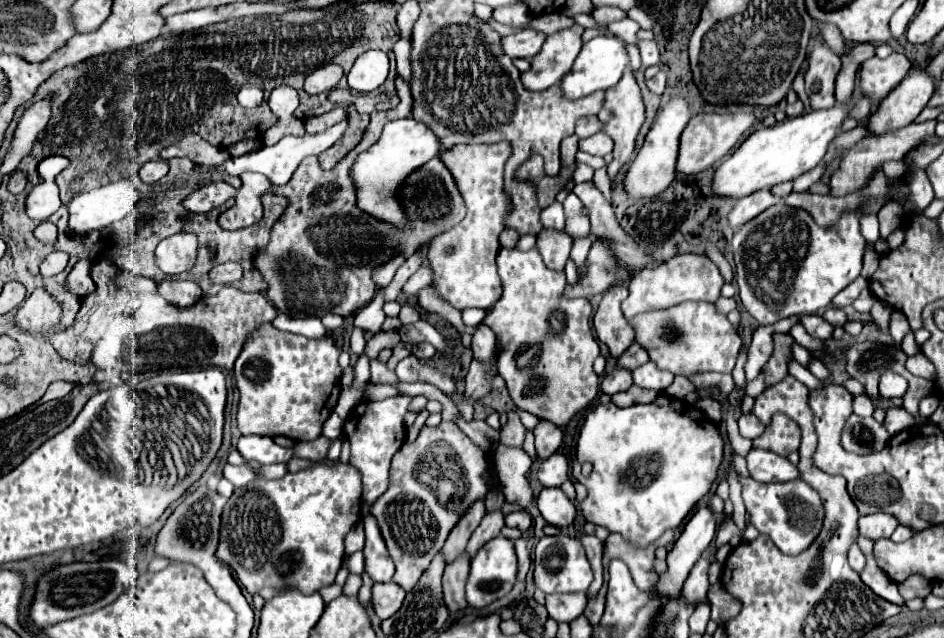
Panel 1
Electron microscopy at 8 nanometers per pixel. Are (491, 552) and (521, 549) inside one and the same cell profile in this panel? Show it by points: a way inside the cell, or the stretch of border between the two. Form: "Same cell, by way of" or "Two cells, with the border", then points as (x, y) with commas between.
Two cells, with the border (514, 542), (518, 562), (517, 578), (519, 578), (519, 580)

